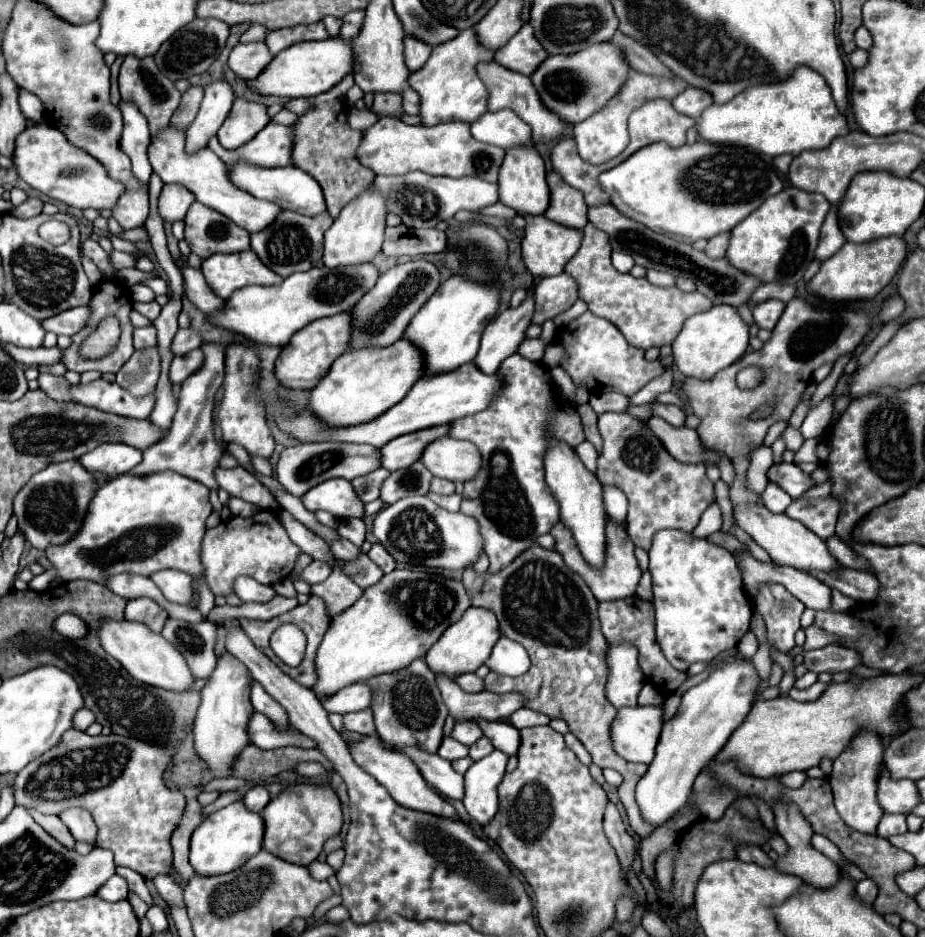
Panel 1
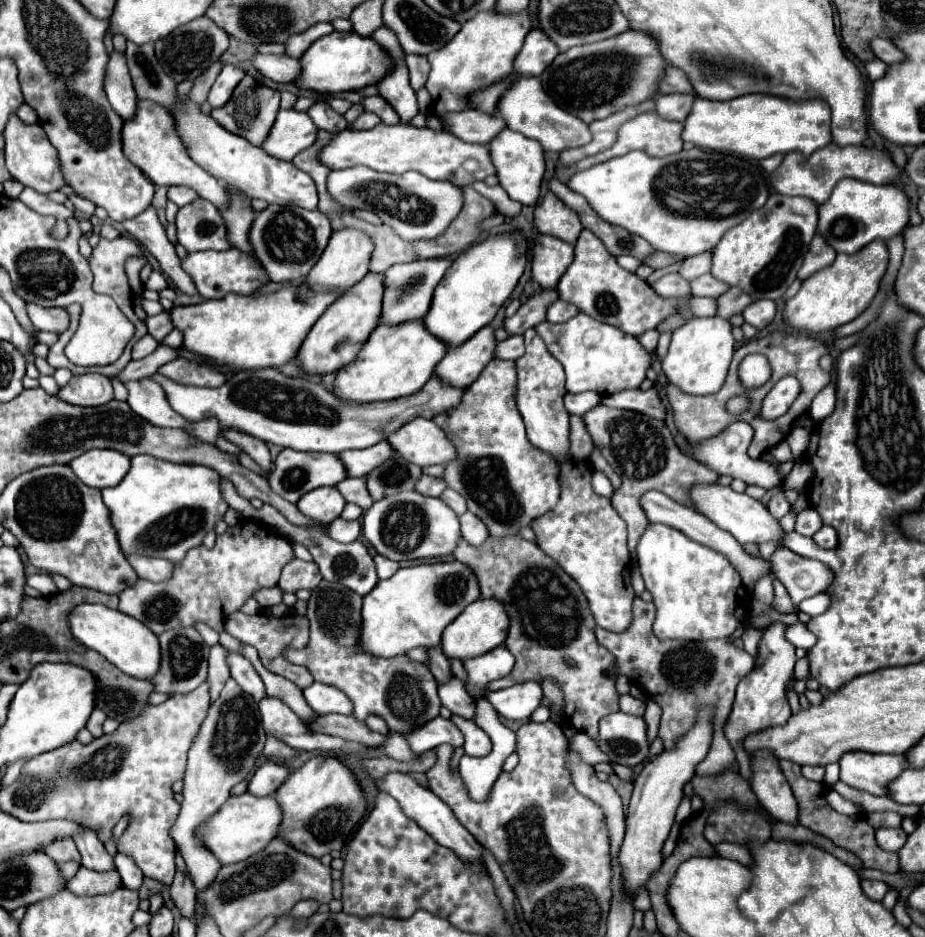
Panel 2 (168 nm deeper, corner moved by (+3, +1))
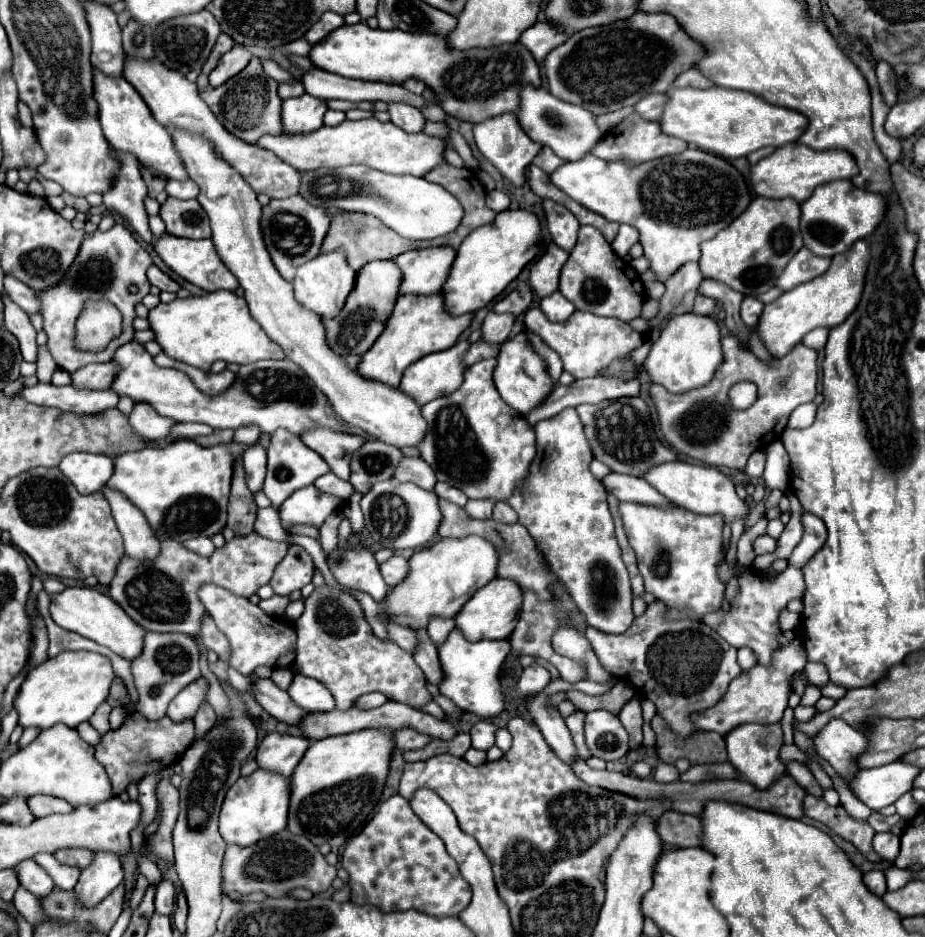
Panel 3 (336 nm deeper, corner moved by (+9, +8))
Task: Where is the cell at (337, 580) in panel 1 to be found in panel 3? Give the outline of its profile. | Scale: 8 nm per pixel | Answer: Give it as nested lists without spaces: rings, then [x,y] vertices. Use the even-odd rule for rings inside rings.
[[[315,588],[305,600],[305,612],[295,622],[297,656],[295,664],[303,676],[319,680],[335,698],[339,710],[347,710],[355,700],[369,692],[381,692],[389,700],[423,706],[431,700],[425,688],[425,676],[413,656],[393,642],[381,640],[371,632],[361,606],[349,594],[329,588]]]

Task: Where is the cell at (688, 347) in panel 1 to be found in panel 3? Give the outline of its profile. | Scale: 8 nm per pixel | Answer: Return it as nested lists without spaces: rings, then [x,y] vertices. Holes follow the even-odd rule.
[[[693,312],[673,316],[667,326],[661,330],[657,342],[653,342],[649,356],[643,362],[645,372],[649,374],[651,382],[661,384],[669,392],[681,394],[691,388],[699,388],[711,380],[715,368],[719,366],[721,348],[719,348],[719,326],[709,316],[695,316]]]

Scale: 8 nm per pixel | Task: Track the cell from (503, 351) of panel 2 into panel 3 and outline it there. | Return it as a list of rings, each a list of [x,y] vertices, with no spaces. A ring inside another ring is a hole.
[[[479,340],[479,342],[475,342],[475,344],[471,344],[471,346],[467,348],[467,352],[463,354],[463,364],[465,364],[465,366],[471,366],[471,364],[475,364],[475,362],[479,362],[479,360],[495,358],[495,356],[497,356],[497,350],[499,350],[497,344],[487,344],[487,342]]]

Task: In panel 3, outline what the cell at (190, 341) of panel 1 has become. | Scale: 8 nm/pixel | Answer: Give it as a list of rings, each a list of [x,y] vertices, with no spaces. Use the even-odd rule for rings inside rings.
[[[115,362],[87,364],[73,372],[71,380],[73,386],[79,390],[105,390],[111,384],[115,372],[119,372],[119,368],[115,368]]]

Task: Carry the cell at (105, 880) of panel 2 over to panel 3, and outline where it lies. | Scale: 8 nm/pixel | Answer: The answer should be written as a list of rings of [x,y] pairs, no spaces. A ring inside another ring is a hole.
[[[39,854],[39,856],[33,856],[33,860],[41,868],[47,870],[47,874],[53,878],[53,882],[59,890],[73,890],[75,888],[77,880],[79,880],[79,874],[81,874],[77,868],[59,864],[53,854]]]

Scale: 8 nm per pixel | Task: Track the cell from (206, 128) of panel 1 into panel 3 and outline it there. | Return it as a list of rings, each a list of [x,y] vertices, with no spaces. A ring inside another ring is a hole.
[[[235,44],[227,54],[221,56],[219,64],[217,64],[215,70],[209,74],[209,84],[211,84],[211,86],[221,86],[225,80],[229,80],[229,78],[233,78],[237,72],[241,72],[241,70],[249,64],[251,58],[253,58],[253,54],[251,54],[247,48]]]

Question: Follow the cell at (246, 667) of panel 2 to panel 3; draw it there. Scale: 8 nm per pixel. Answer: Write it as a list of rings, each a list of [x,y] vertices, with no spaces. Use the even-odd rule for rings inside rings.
[[[205,614],[203,620],[201,620],[199,638],[203,640],[203,644],[205,644],[207,648],[215,650],[221,660],[227,662],[227,638],[223,636],[223,632],[219,632],[219,628],[215,626],[215,622],[211,620],[209,614]]]

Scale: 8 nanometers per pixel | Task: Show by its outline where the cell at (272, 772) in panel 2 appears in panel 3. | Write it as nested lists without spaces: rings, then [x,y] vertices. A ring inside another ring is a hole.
[[[267,734],[257,748],[259,768],[267,768],[271,772],[279,772],[283,776],[291,776],[303,754],[307,752],[311,740],[291,734]]]

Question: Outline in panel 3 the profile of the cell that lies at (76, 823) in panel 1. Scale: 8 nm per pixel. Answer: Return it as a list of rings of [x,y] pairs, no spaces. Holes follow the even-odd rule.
[[[101,852],[93,864],[81,872],[75,886],[75,898],[83,908],[95,908],[105,896],[109,896],[123,882],[123,868],[117,856]]]

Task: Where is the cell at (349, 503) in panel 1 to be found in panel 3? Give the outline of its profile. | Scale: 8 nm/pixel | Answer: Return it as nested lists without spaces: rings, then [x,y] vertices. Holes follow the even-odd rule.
[[[305,486],[305,488],[293,492],[279,506],[281,524],[285,530],[289,530],[293,526],[301,526],[301,524],[321,528],[325,518],[341,504],[343,504],[343,500],[339,500],[337,496],[327,496],[327,494],[319,492],[315,486]]]

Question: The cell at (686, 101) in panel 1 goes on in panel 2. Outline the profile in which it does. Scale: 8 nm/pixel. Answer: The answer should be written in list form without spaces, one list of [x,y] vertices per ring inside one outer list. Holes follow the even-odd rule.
[[[693,93],[661,95],[661,97],[657,99],[657,107],[655,107],[655,111],[657,111],[663,119],[685,121],[685,117],[689,115],[693,103],[695,103],[695,95],[693,95]]]

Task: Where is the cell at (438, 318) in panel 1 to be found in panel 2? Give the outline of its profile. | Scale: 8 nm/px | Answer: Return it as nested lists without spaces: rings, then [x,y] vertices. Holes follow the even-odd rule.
[[[511,231],[491,235],[459,255],[433,293],[431,307],[423,317],[427,331],[443,341],[449,349],[455,349],[457,345],[469,341],[479,329],[489,325],[525,271],[525,249],[527,241],[523,235],[519,231]]]

